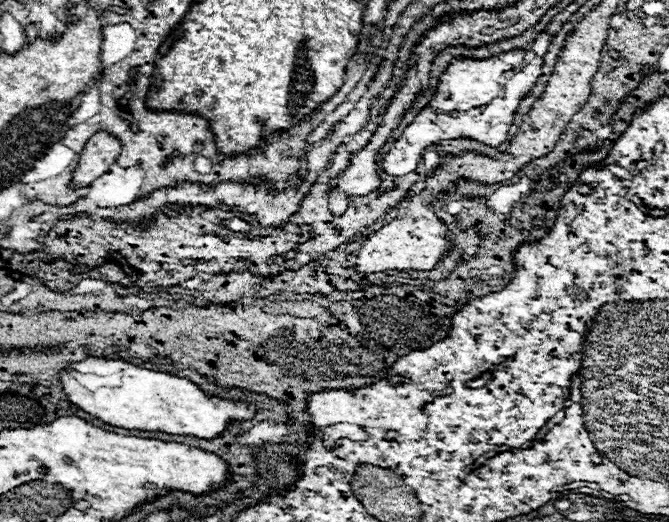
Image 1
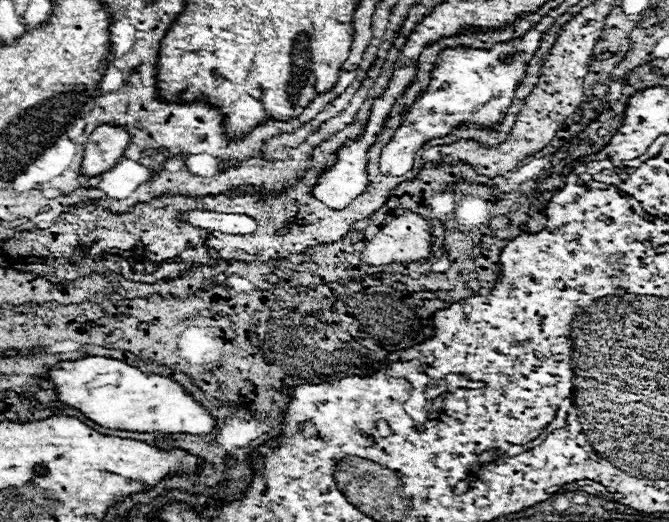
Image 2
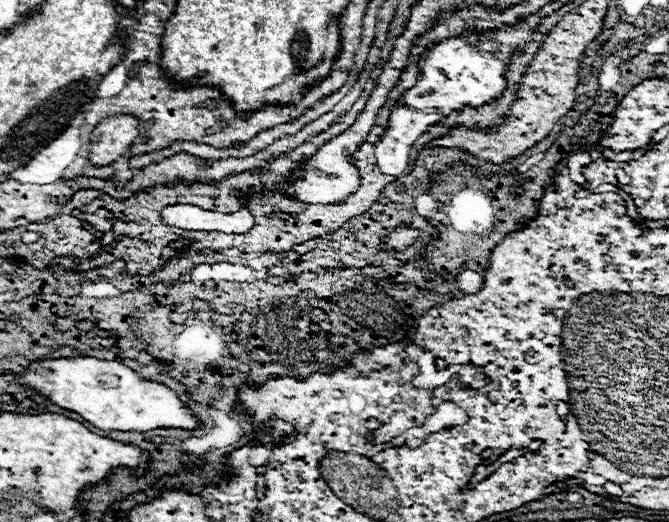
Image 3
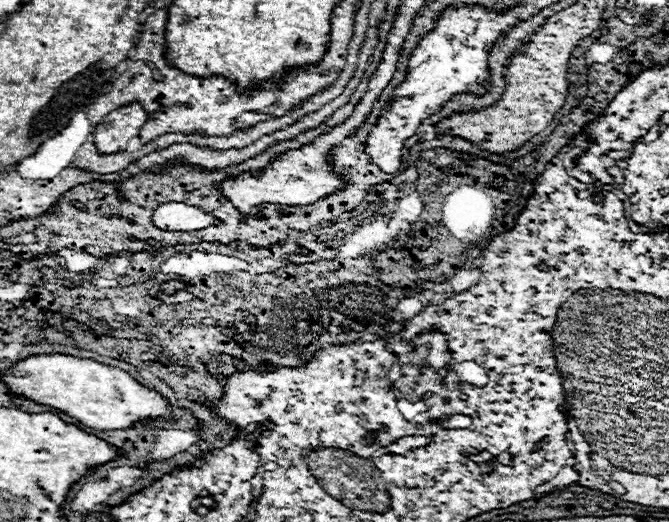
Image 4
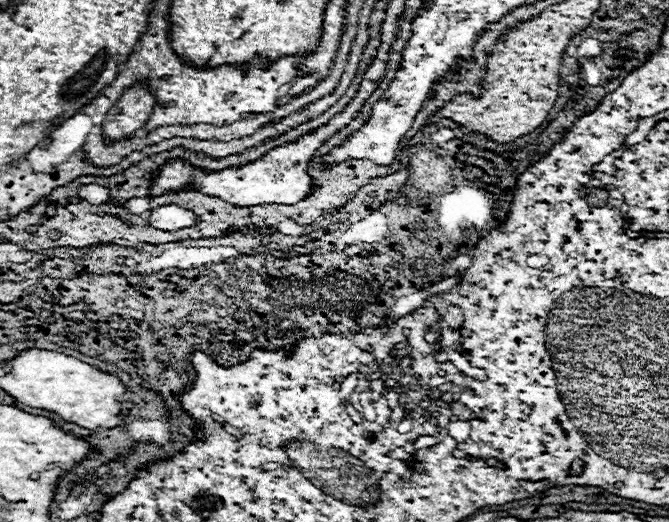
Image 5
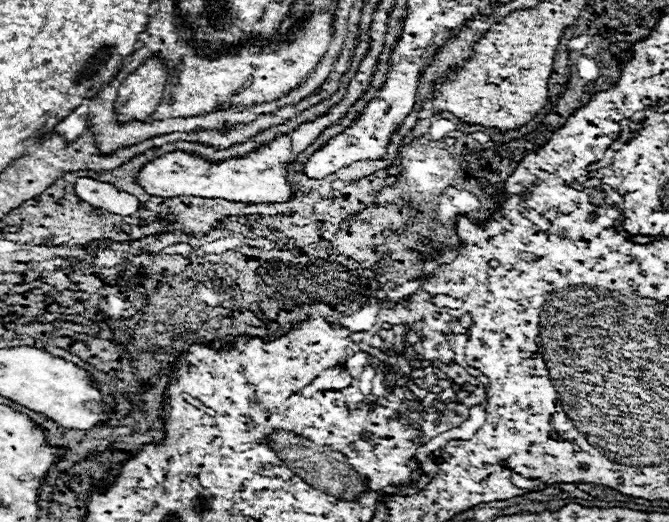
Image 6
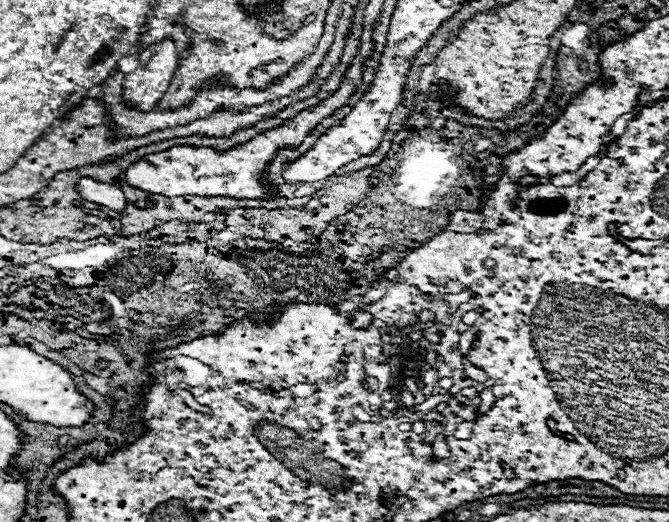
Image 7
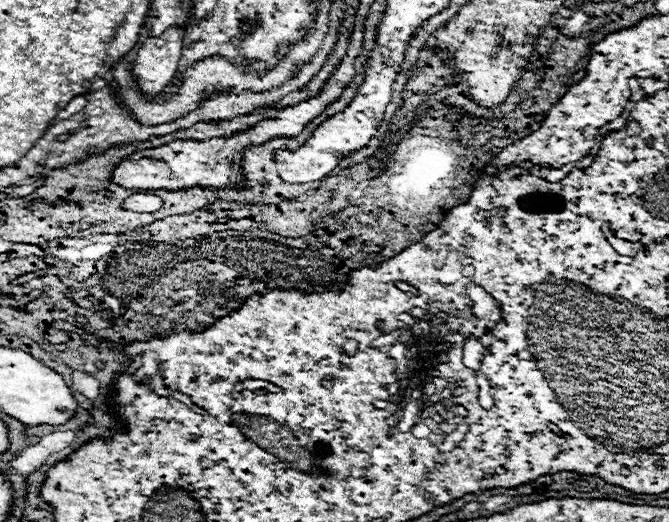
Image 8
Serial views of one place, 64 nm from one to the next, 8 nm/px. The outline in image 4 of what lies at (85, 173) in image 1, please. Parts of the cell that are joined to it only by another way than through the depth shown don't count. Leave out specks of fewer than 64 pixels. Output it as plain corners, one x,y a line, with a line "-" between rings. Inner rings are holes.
138,102
112,110
102,124
96,126
94,140
100,152
114,154
118,150
126,150
128,142
138,136
142,124
148,120
148,114

